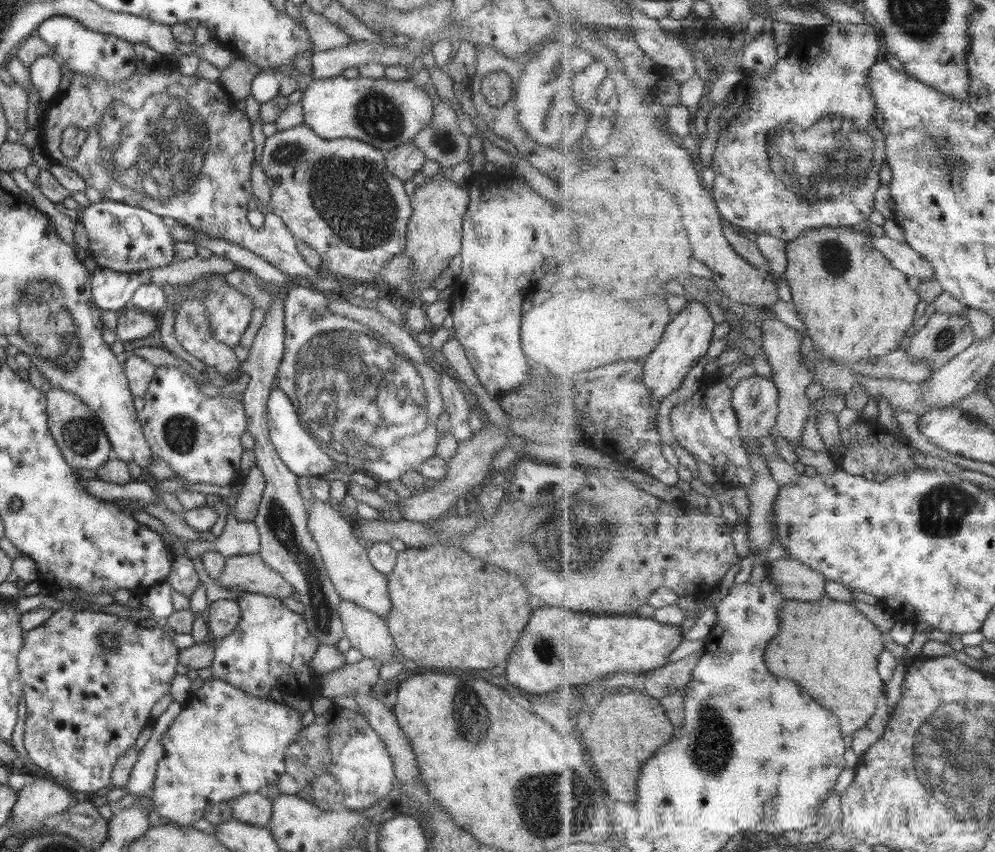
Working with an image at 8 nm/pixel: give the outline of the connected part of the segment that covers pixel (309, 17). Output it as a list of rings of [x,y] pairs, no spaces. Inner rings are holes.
[[[305,2],[299,5],[299,13],[303,19],[302,26],[307,31],[307,37],[313,45],[313,51],[335,49],[353,42],[335,24],[328,25],[322,15],[309,13]]]

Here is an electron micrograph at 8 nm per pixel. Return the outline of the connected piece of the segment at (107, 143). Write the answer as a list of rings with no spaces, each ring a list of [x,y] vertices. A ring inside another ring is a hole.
[[[163,58],[158,63],[155,63],[155,66],[146,75],[141,76],[141,74],[134,73],[129,79],[123,81],[123,83],[117,83],[117,85],[107,85],[103,82],[93,81],[89,77],[85,77],[85,75],[73,74],[70,79],[69,88],[61,93],[61,100],[59,102],[51,102],[53,106],[47,108],[44,120],[39,120],[36,125],[39,128],[39,147],[51,158],[54,164],[66,166],[73,170],[73,172],[76,172],[85,181],[86,186],[97,189],[102,194],[103,199],[142,208],[157,216],[166,218],[167,221],[202,231],[211,238],[223,238],[223,240],[227,240],[231,244],[237,244],[241,248],[247,248],[249,252],[253,252],[255,256],[263,257],[263,260],[266,260],[267,264],[274,265],[275,268],[279,269],[279,272],[282,272],[288,277],[300,276],[308,278],[312,282],[317,278],[319,268],[312,268],[303,262],[302,256],[296,250],[296,240],[291,236],[289,229],[283,224],[279,216],[266,210],[263,225],[257,230],[247,223],[247,219],[245,219],[247,200],[253,198],[250,185],[250,168],[254,161],[254,144],[250,136],[251,126],[245,115],[245,111],[239,111],[235,108],[235,100],[230,97],[229,91],[221,87],[219,83],[211,83],[210,81],[197,78],[195,75],[183,76],[179,74],[174,64],[174,59]],[[68,126],[76,126],[77,129],[81,129],[87,133],[85,142],[83,142],[83,145],[79,148],[79,152],[77,152],[74,158],[65,157],[59,150],[61,133]]]

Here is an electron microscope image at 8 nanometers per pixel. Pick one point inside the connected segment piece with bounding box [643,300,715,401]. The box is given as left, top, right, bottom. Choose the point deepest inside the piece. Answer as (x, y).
(688, 337)

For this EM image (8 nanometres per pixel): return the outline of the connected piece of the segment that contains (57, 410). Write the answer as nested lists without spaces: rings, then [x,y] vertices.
[[[51,388],[45,394],[48,430],[61,451],[63,458],[74,469],[96,471],[109,458],[110,440],[100,426],[99,419],[88,411],[86,404],[78,396],[58,388]]]

